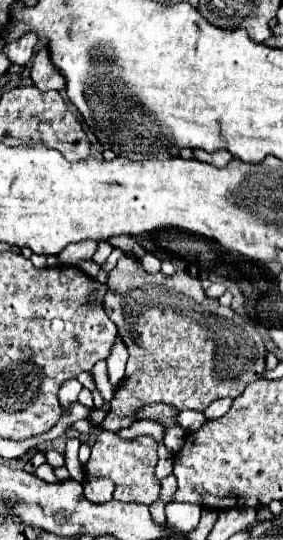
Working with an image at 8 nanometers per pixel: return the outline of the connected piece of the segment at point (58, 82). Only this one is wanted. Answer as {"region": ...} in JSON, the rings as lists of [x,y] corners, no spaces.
{"region":[[[41,47],[35,53],[33,67],[31,67],[31,79],[39,91],[51,91],[51,89],[63,91],[65,89],[65,79],[59,73],[59,69],[51,63],[49,51],[45,47]]]}

